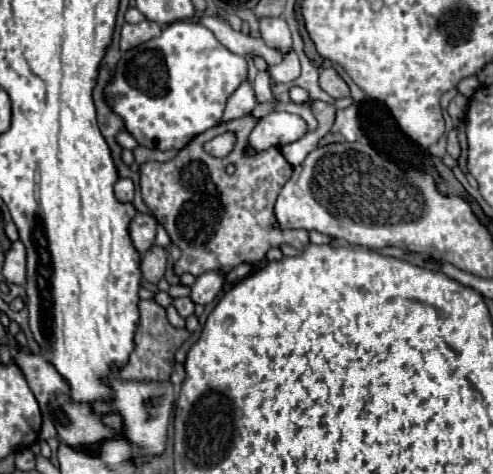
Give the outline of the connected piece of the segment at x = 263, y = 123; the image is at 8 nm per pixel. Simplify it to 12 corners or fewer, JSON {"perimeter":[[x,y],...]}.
{"perimeter":[[273,111],[251,131],[247,153],[307,133],[299,115]]}

